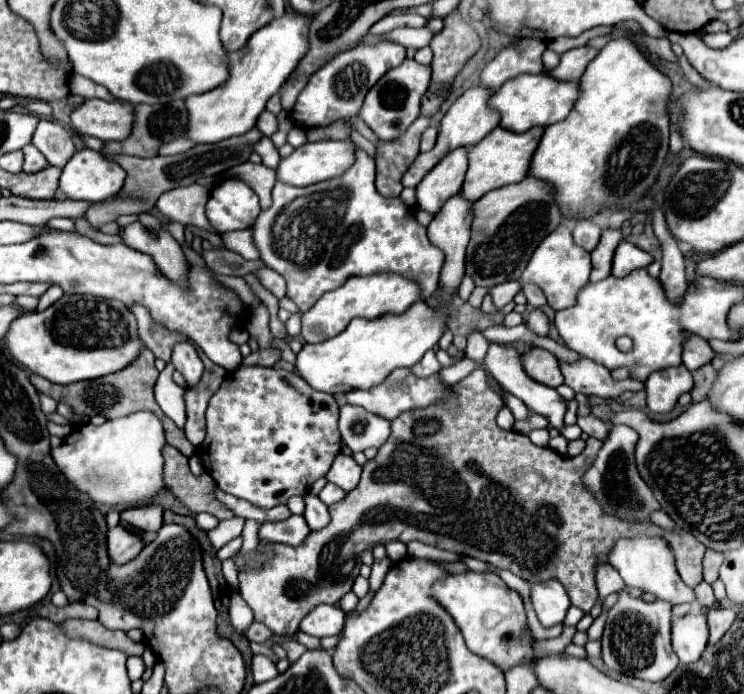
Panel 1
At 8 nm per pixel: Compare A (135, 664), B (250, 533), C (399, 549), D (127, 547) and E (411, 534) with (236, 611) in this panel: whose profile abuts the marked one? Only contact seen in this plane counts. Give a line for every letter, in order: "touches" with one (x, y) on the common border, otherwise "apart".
A: apart
B: apart
C: apart
D: apart
E: touches (246, 604)

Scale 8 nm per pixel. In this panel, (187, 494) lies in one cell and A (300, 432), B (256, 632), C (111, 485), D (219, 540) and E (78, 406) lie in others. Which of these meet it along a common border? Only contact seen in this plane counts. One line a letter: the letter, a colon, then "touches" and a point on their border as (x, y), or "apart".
A: touches (211, 477)
B: apart
C: touches (162, 466)
D: touches (227, 518)
E: touches (177, 449)

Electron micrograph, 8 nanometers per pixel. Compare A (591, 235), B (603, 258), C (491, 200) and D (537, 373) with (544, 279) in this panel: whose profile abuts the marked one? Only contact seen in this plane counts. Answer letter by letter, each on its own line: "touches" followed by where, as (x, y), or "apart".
A: touches (576, 243)
B: touches (591, 266)
C: touches (536, 249)
D: apart

